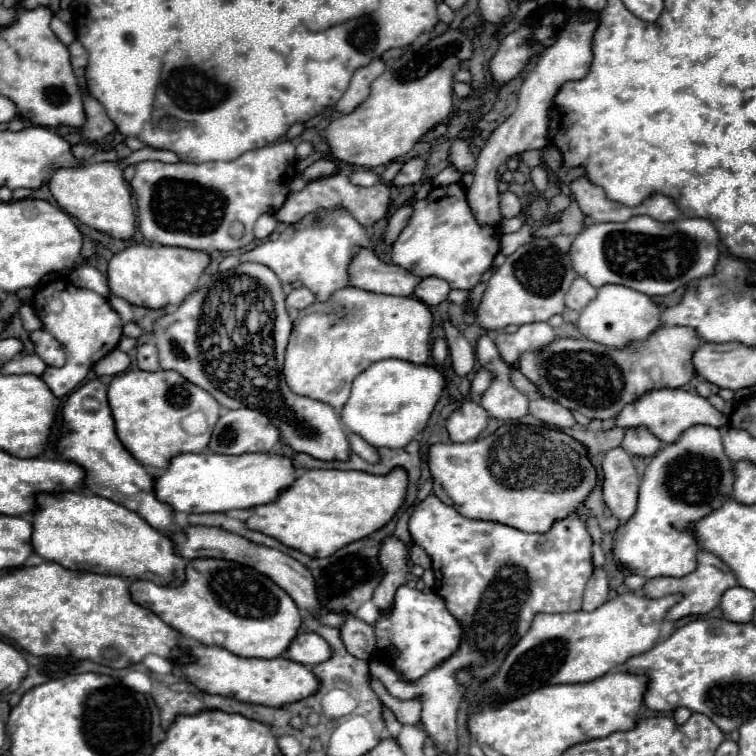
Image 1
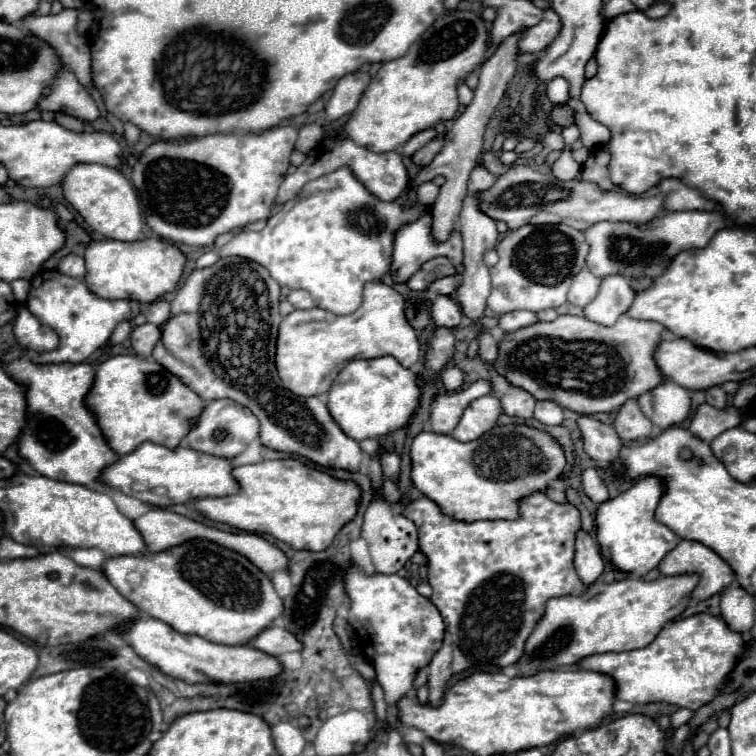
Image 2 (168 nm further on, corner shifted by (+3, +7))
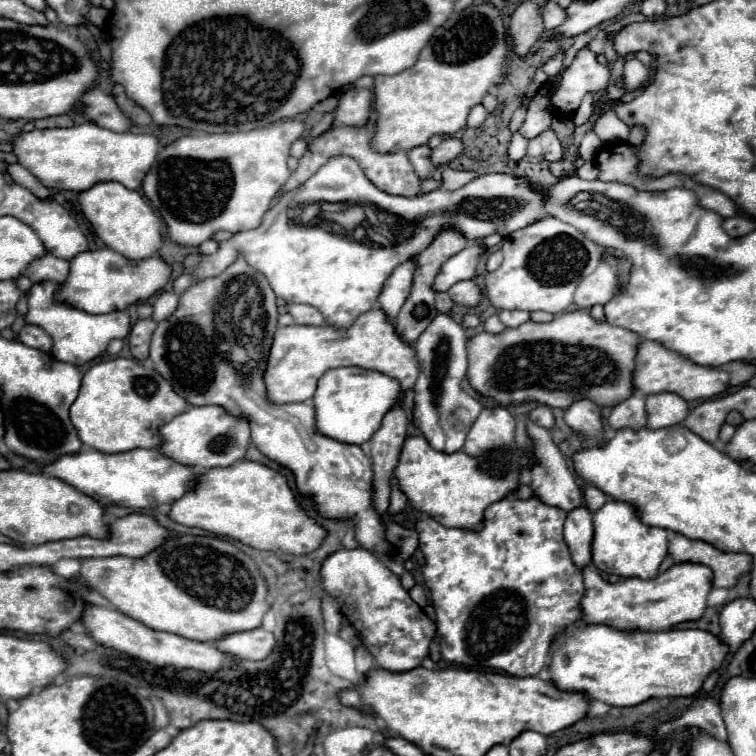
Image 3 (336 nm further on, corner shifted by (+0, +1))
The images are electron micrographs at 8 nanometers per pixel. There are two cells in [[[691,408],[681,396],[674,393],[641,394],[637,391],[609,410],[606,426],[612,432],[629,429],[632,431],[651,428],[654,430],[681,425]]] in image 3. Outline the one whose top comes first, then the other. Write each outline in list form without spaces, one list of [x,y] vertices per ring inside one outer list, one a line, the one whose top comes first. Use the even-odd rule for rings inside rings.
[[[634,391],[630,398],[624,399],[609,410],[610,418],[606,416],[606,426],[608,428],[612,426],[612,432],[624,429],[638,431],[647,428],[646,398],[647,395]]]
[[[649,394],[645,401],[647,428],[657,430],[681,425],[688,417],[690,408],[690,402],[678,394]]]

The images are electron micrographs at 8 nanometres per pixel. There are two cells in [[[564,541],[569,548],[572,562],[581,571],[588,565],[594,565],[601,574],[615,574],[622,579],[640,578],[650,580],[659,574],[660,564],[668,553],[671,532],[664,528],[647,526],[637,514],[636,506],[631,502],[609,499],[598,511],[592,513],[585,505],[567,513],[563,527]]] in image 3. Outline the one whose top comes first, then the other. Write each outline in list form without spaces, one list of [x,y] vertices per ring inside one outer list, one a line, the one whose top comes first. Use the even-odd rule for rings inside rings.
[[[609,499],[593,513],[594,539],[592,565],[601,574],[615,574],[622,579],[650,580],[659,574],[660,564],[668,553],[671,532],[664,528],[647,526],[631,502]]]
[[[585,505],[567,513],[563,535],[573,564],[580,571],[592,565],[593,513]]]

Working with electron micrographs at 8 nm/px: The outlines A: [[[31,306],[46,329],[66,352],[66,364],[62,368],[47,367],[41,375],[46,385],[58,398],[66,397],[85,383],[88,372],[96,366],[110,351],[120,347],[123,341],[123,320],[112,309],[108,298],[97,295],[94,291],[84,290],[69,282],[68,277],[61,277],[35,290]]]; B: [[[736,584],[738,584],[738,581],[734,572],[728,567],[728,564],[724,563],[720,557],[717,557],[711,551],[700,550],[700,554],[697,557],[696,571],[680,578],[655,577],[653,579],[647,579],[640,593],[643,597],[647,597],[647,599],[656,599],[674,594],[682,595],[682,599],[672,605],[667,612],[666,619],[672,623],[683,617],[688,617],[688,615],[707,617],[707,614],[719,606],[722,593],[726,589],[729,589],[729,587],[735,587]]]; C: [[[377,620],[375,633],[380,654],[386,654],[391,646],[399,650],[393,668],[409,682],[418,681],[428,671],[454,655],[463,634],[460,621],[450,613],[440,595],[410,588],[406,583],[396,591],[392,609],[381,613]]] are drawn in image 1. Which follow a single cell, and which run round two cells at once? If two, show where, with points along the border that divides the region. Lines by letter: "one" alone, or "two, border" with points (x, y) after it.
A: one
B: one
C: one

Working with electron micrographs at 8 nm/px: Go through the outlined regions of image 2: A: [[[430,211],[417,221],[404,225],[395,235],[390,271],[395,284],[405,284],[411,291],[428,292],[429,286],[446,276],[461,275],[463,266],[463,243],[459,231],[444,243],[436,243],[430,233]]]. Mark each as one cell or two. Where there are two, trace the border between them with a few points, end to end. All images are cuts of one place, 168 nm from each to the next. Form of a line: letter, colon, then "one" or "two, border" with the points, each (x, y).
A: two, border (457, 274), (452, 261), (448, 257), (442, 255), (433, 256), (406, 283)

